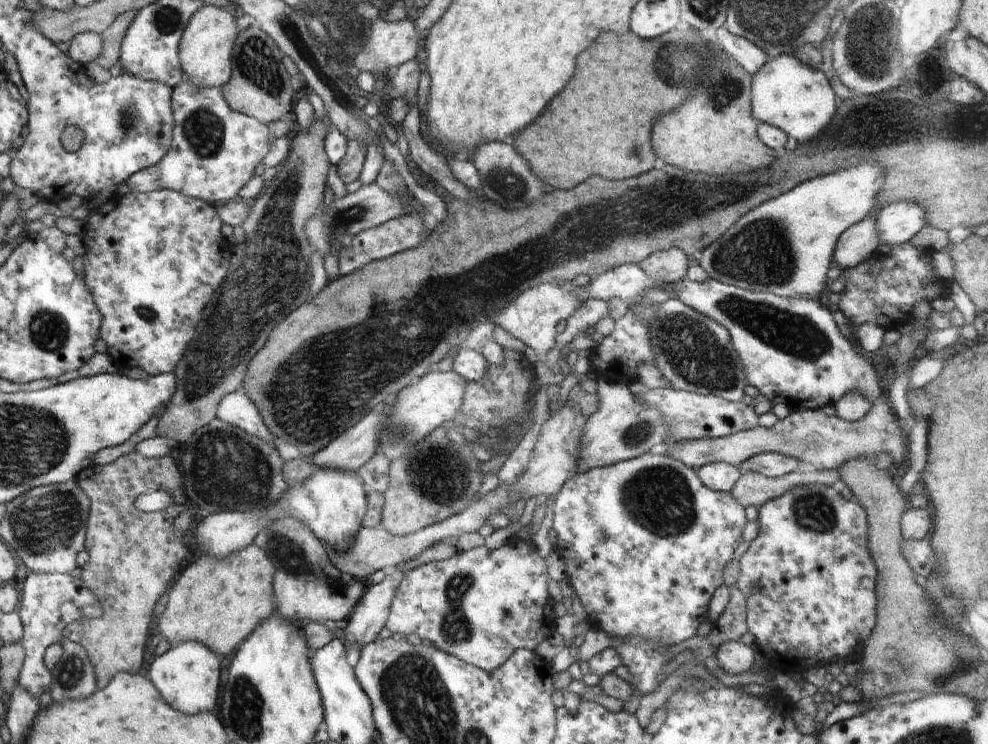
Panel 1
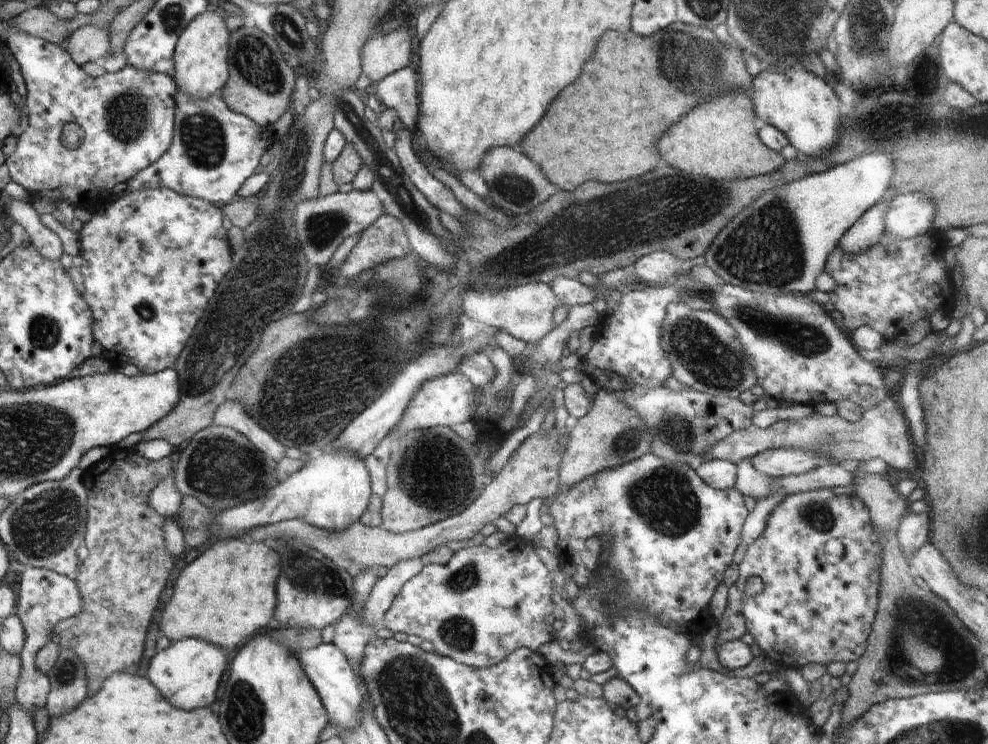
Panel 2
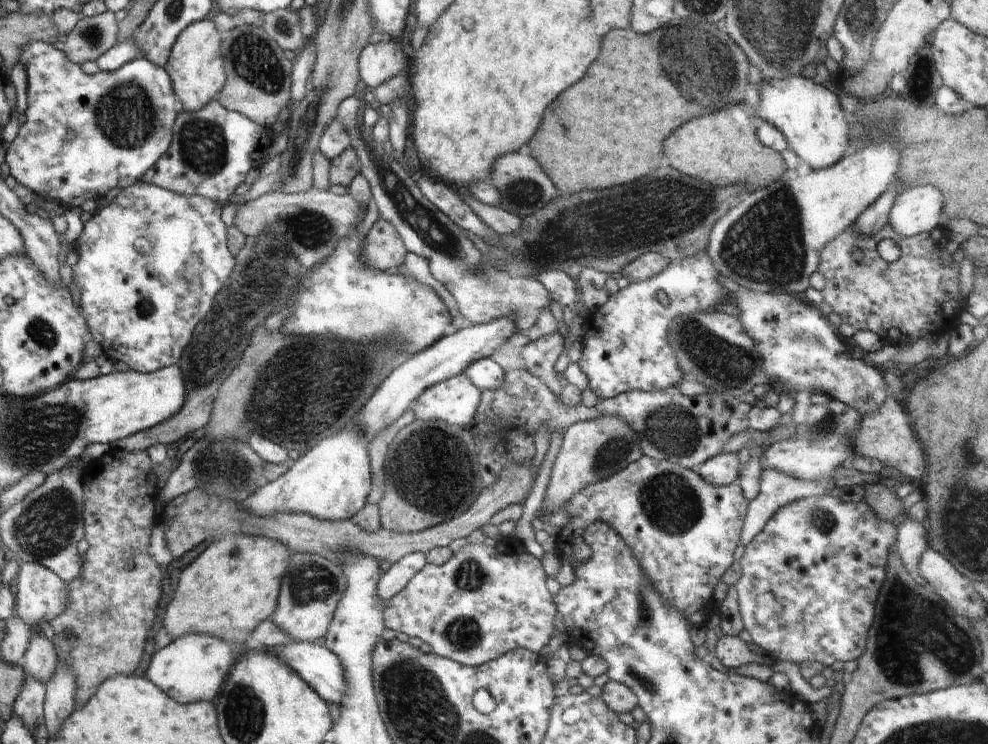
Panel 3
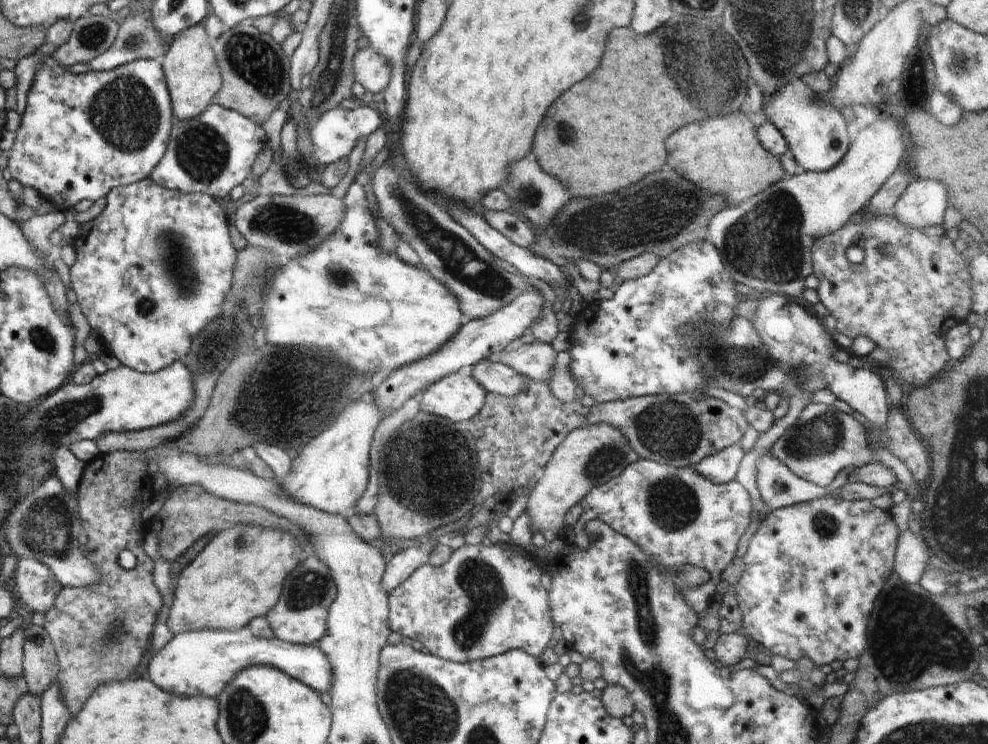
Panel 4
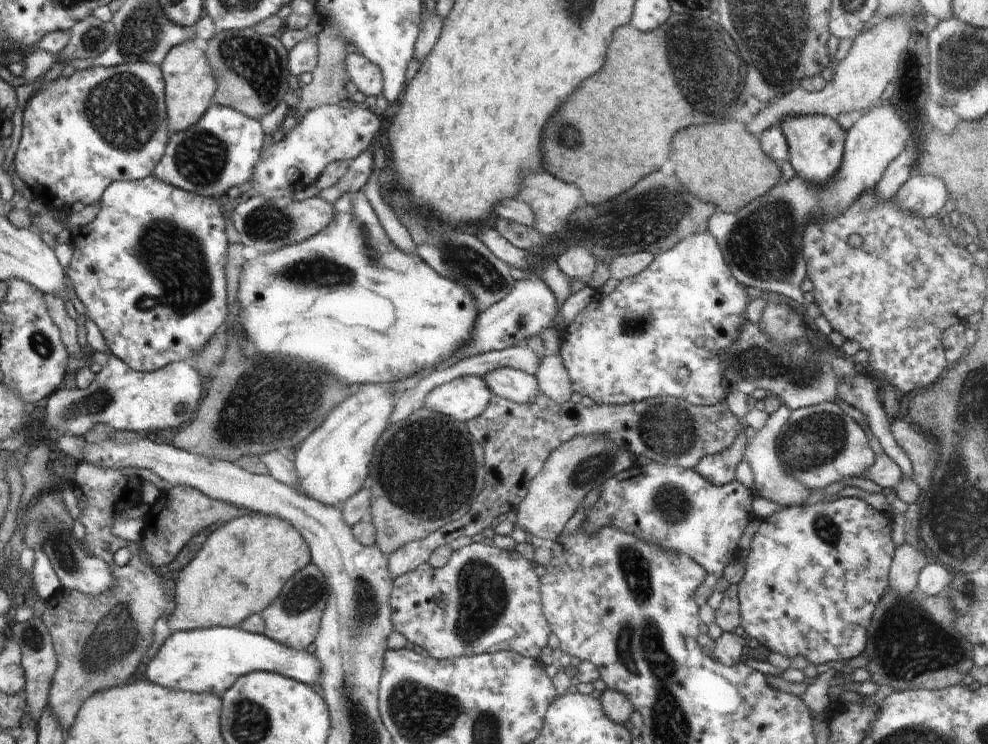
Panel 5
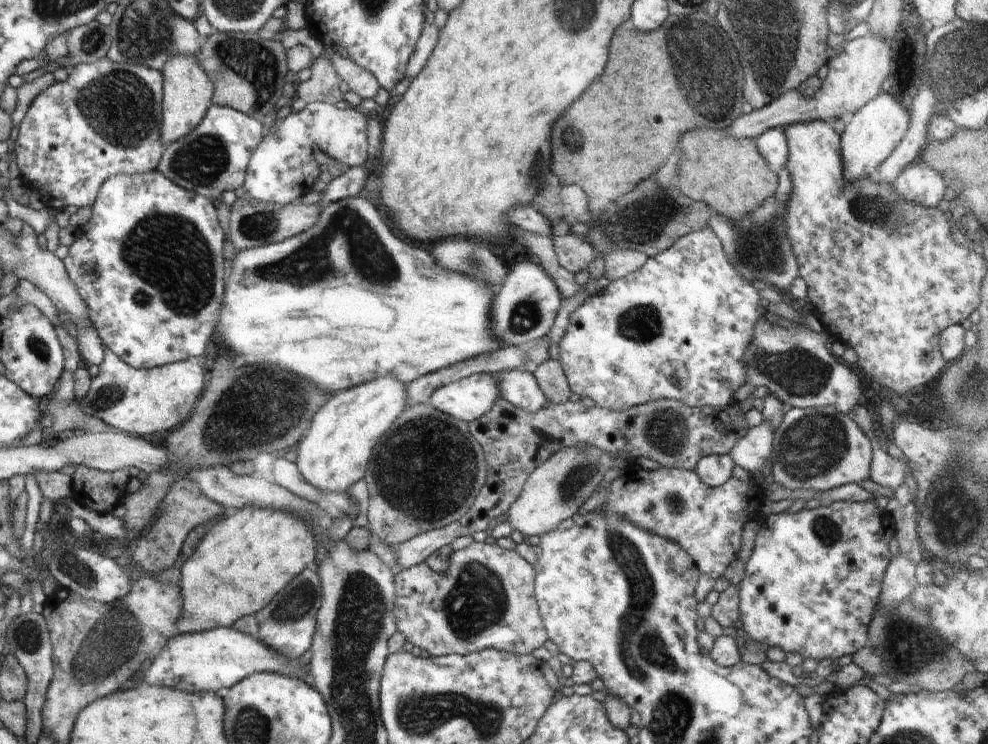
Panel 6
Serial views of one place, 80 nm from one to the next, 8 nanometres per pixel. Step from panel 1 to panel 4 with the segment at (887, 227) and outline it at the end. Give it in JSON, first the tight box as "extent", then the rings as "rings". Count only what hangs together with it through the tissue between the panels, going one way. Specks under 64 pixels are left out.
{"extent":[893,180,946,228],"rings":[[[932,180],[910,181],[907,189],[896,201],[893,214],[903,225],[924,228],[942,225],[946,212],[946,188]]]}

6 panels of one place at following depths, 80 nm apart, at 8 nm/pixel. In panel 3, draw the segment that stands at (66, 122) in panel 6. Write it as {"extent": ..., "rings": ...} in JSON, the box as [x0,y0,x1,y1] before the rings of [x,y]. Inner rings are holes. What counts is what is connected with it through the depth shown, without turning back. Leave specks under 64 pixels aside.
{"extent":[5,41,180,207],"rings":[[[34,41],[26,45],[20,60],[27,72],[27,109],[25,110],[26,122],[21,125],[20,130],[5,153],[5,162],[10,168],[18,184],[26,186],[39,199],[52,199],[69,207],[80,207],[83,202],[90,199],[96,199],[100,194],[106,194],[116,186],[127,187],[136,184],[138,180],[144,177],[145,172],[160,160],[160,157],[169,150],[173,137],[173,127],[175,118],[180,110],[180,101],[177,98],[176,91],[173,89],[173,81],[169,77],[168,71],[148,59],[136,57],[133,61],[117,68],[115,71],[100,71],[93,75],[87,75],[80,69],[80,65],[73,63],[61,50],[54,48],[53,45]],[[68,130],[76,130],[76,137],[68,140]]]}

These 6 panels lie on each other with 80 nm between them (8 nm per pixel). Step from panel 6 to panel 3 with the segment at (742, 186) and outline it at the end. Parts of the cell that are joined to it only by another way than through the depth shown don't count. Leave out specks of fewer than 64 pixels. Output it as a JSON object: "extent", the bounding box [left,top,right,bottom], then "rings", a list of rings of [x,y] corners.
{"extent":[662,100,787,193],"rings":[[[744,100],[724,105],[716,112],[692,118],[664,140],[662,152],[670,166],[714,186],[744,185],[746,193],[778,180],[787,172],[778,151],[764,146],[757,137],[756,110]]]}

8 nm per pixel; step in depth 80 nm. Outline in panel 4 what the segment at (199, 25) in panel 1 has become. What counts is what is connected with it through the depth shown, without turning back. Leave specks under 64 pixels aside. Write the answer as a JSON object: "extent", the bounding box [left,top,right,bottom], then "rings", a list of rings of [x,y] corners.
{"extent":[160,25,223,120],"rings":[[[204,25],[193,26],[184,32],[172,40],[164,57],[160,59],[173,99],[174,117],[178,117],[180,120],[191,119],[204,113],[206,108],[214,102],[216,94],[223,85],[215,50],[208,42]]]}

